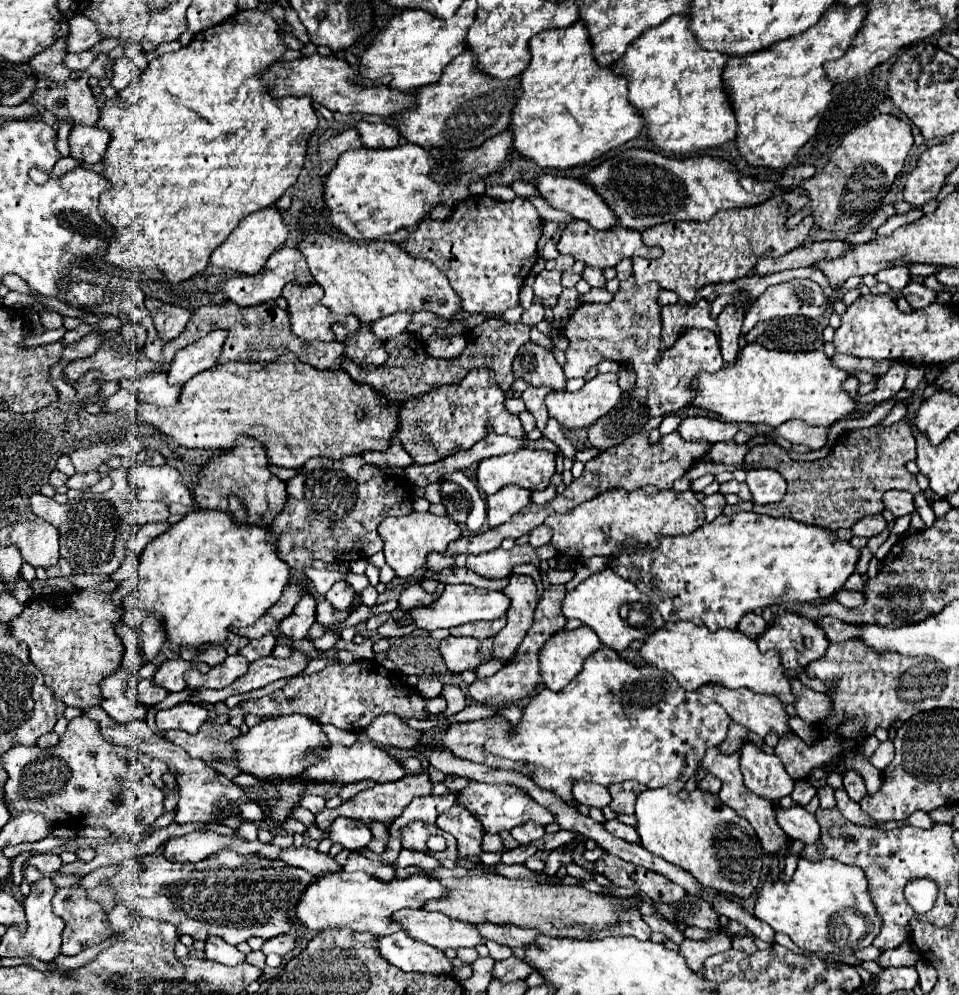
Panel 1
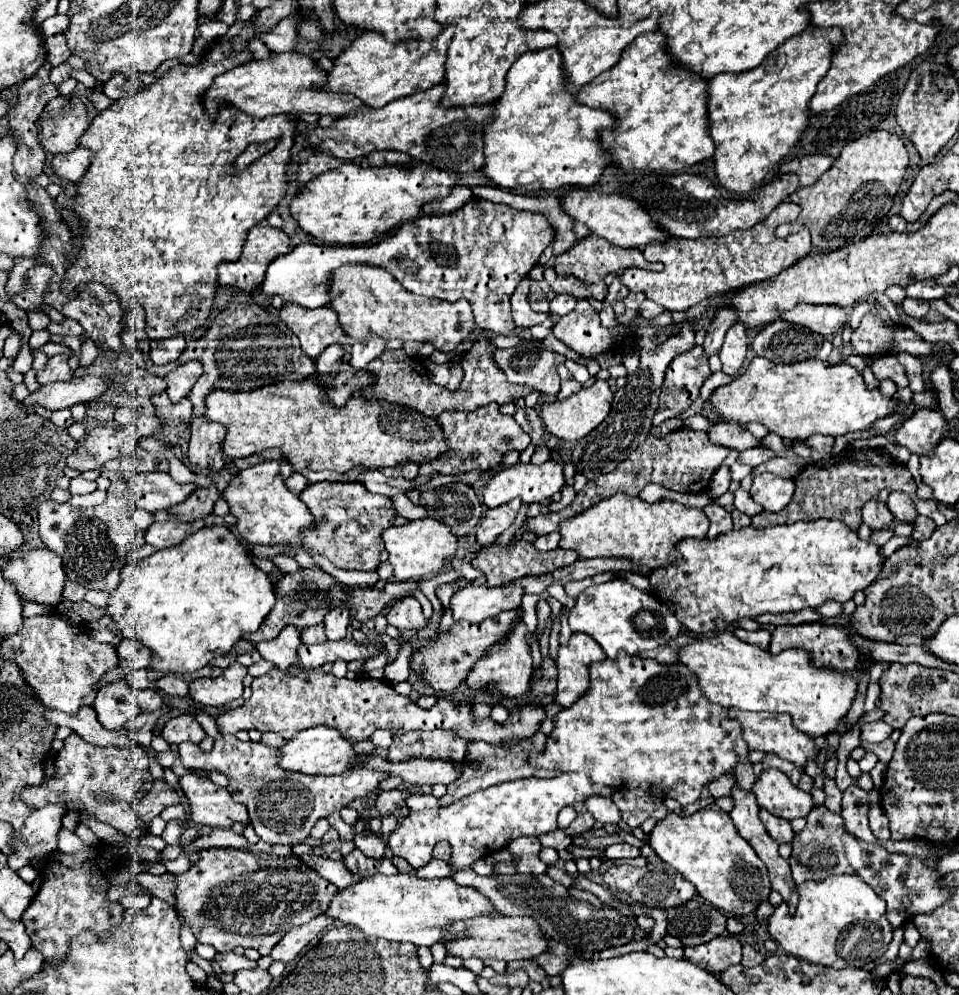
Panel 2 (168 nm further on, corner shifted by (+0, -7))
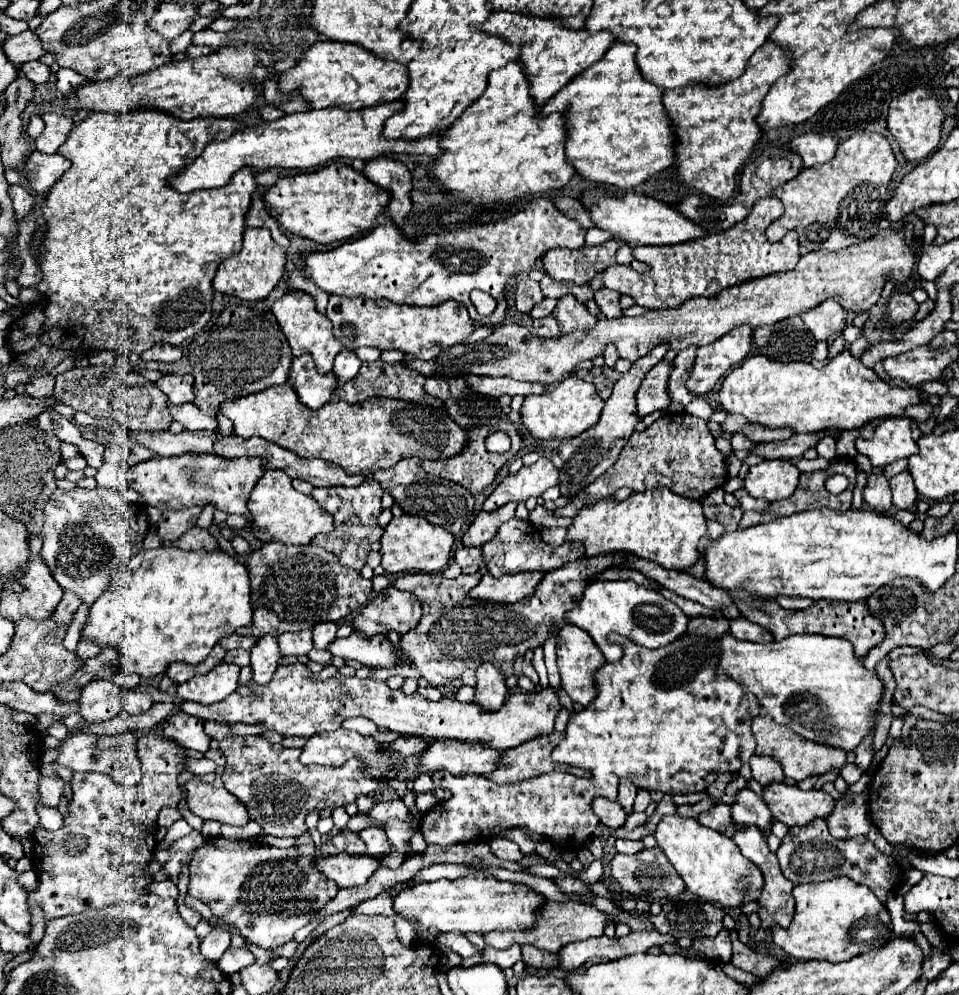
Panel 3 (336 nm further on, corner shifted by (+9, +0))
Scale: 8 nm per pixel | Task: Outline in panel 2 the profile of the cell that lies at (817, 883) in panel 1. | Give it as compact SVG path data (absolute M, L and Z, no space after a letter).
M829 875L823 881L805 881L797 885L799 905L795 915L789 913L789 905L783 901L775 907L775 913L767 919L767 931L783 947L785 953L827 967L863 967L871 969L873 961L879 959L893 935L893 929L885 917L885 901L857 875Z

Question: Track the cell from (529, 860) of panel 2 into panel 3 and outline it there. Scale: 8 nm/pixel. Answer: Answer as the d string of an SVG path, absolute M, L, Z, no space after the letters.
M496 838L490 842L490 852L498 858L498 860L514 860L520 862L524 856L520 854L520 848L516 842L510 842L506 838Z

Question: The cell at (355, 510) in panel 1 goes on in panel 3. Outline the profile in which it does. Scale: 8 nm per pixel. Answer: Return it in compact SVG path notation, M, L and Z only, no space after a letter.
M366 478L360 486L328 486L328 488L314 488L312 490L312 498L334 516L336 522L336 530L330 536L318 536L318 540L314 540L316 546L322 546L330 552L334 552L342 564L346 564L348 568L360 570L366 564L366 556L370 552L370 544L378 542L382 538L382 528L378 526L378 516L382 512L380 506L380 498L382 498L384 490L380 488L380 484L372 478Z

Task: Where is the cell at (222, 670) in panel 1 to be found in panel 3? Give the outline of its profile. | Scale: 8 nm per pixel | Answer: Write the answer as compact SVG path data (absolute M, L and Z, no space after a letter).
M218 664L204 676L194 676L184 684L178 684L178 698L182 702L198 702L198 704L214 704L236 692L238 688L240 668L234 664Z

